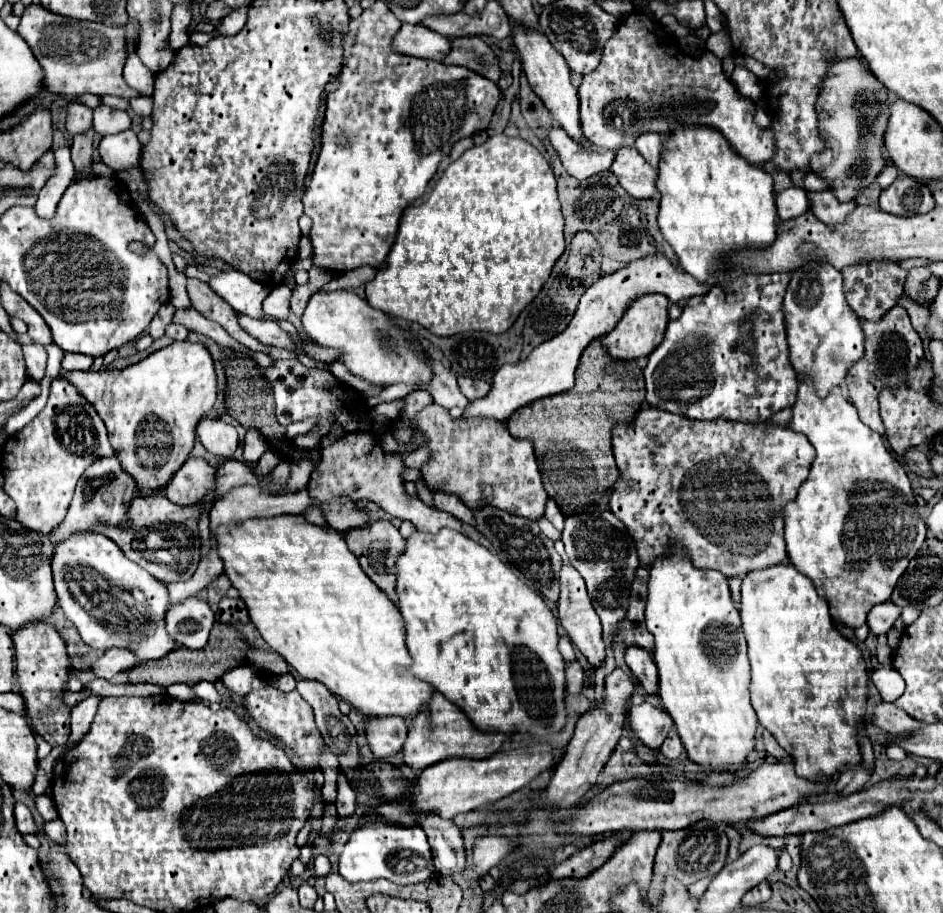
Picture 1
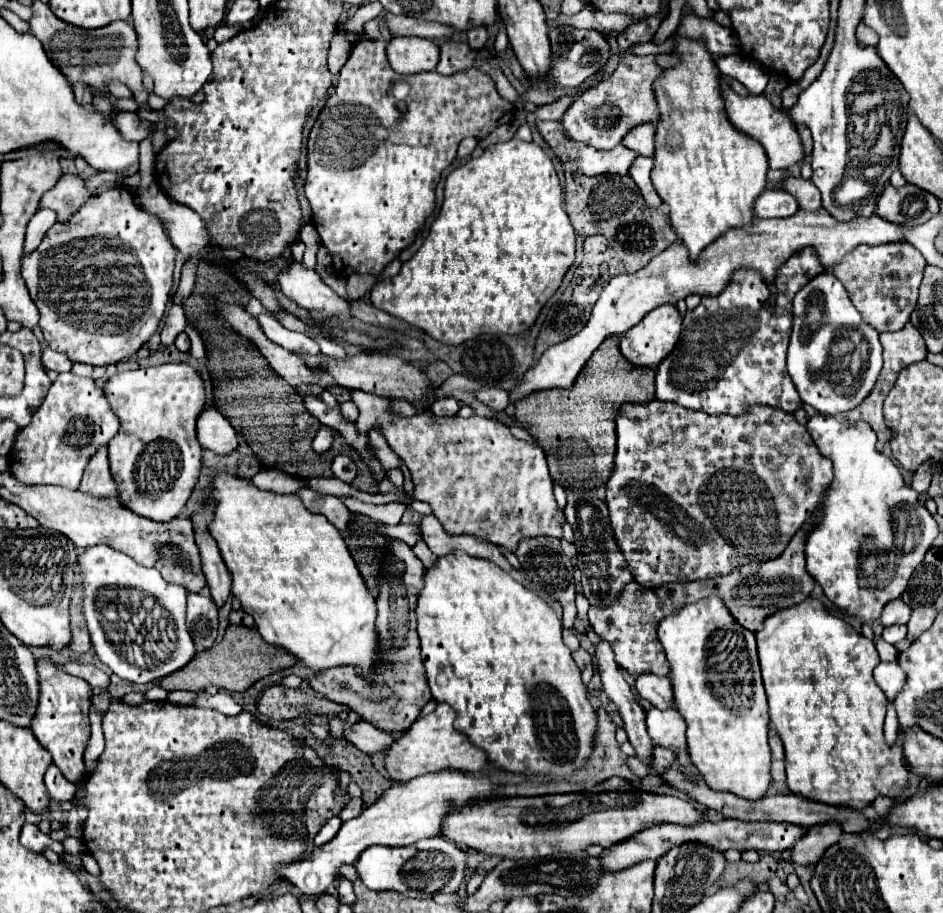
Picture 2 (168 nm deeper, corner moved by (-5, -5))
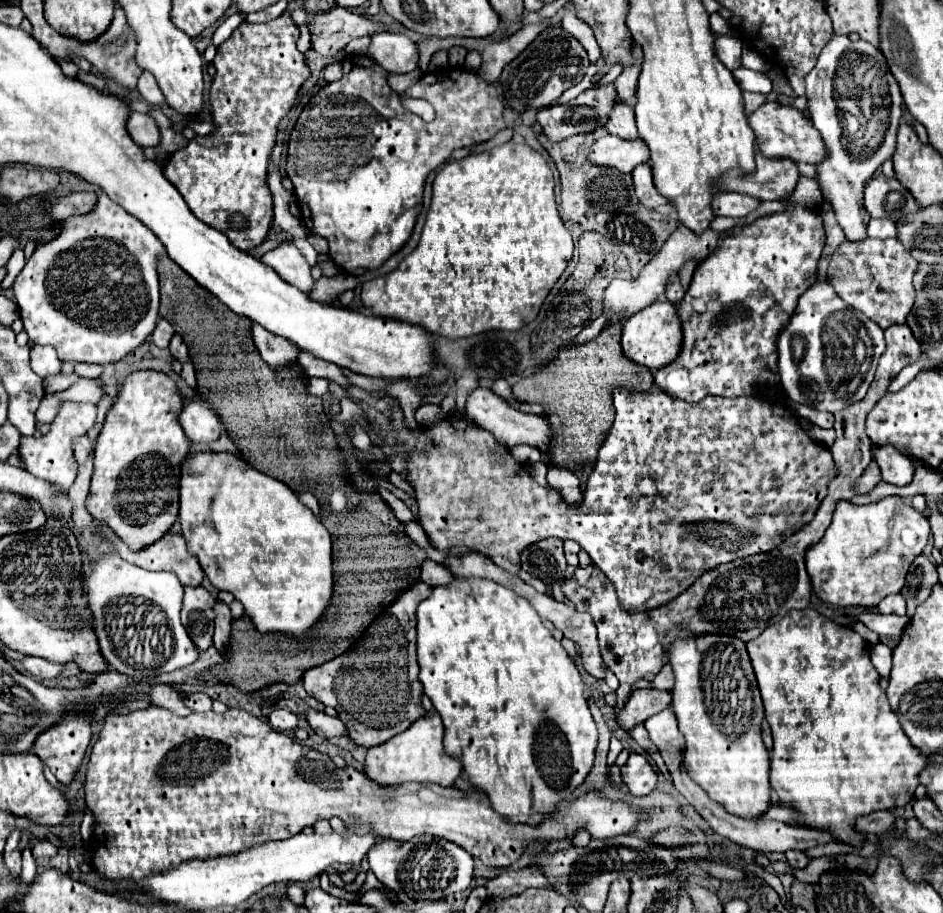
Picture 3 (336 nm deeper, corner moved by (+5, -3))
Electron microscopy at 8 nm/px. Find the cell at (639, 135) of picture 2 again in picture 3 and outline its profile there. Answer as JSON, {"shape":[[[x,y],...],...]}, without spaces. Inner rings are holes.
{"shape":[[[616,103],[612,113],[608,113],[606,129],[612,135],[624,137],[624,139],[636,139],[636,121],[634,121],[634,109],[628,103]],[[610,127],[610,129],[608,129]]]}

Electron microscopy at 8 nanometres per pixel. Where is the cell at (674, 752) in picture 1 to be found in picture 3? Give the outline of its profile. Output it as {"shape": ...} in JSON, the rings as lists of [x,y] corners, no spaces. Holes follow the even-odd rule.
{"shape":[[[632,753],[628,763],[620,769],[620,773],[622,773],[624,785],[634,797],[644,797],[656,787],[656,773],[644,755]]]}

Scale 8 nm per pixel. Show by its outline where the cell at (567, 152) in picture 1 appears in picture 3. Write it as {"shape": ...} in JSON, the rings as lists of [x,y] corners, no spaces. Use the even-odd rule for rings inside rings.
{"shape":[[[614,135],[600,137],[590,149],[590,161],[596,165],[616,167],[620,173],[632,173],[640,163],[648,163],[648,147],[638,139],[620,139]]]}

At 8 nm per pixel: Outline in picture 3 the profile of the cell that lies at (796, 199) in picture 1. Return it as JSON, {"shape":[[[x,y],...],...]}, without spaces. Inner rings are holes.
{"shape":[[[720,191],[712,199],[712,211],[716,213],[716,217],[720,217],[720,215],[724,215],[724,217],[746,217],[758,205],[760,205],[758,199],[754,199],[750,195],[730,193],[730,191],[728,193]]]}

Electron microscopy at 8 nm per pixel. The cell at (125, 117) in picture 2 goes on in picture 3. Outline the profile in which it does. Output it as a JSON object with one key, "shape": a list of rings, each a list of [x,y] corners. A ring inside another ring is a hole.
{"shape":[[[130,113],[128,133],[140,147],[158,147],[160,145],[160,129],[156,121],[146,113]]]}

